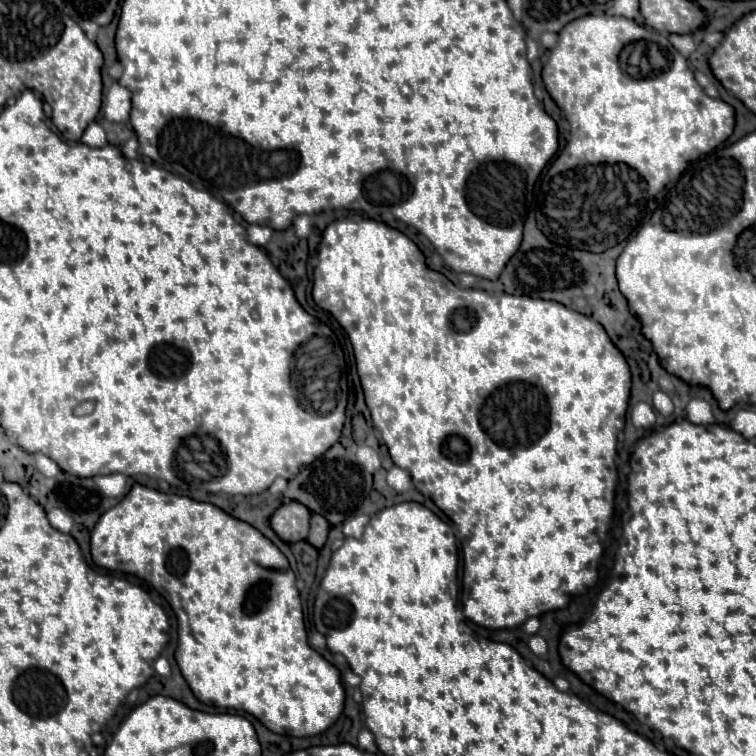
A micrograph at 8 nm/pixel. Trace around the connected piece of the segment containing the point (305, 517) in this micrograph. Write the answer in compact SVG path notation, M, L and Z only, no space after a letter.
M289 502L275 510L275 514L271 516L271 528L283 542L293 544L305 540L309 532L309 518L311 512L303 504Z

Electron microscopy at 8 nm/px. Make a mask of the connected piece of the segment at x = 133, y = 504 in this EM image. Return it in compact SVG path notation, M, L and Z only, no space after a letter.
M135 484L129 494L111 510L107 510L99 522L95 524L91 532L91 558L97 566L107 568L107 570L123 570L123 566L131 566L131 570L145 578L173 608L179 624L179 640L177 640L177 650L175 650L175 660L181 668L181 674L189 688L193 690L195 698L201 700L203 704L219 706L219 708L233 708L239 712L247 712L255 716L263 726L267 726L271 732L281 734L281 736L297 736L297 738L307 738L325 732L341 714L343 702L345 702L345 690L341 686L341 676L335 666L331 666L321 654L317 654L309 644L307 644L307 634L303 626L303 612L301 612L301 600L299 592L295 588L295 574L287 562L287 558L279 552L279 548L267 540L259 530L249 526L247 522L241 522L237 518L231 518L223 510L219 510L213 504L205 502L195 502L185 496L175 496L175 494L161 494L153 488Z

